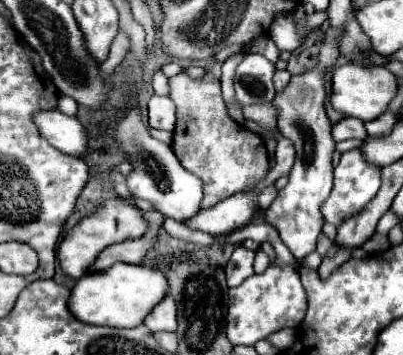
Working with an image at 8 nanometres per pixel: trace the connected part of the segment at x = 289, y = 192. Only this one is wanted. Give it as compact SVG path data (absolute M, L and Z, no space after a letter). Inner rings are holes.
M334 29L326 31L324 45L320 49L320 65L312 73L302 73L290 79L288 87L274 97L274 105L278 107L278 129L284 137L288 137L294 147L296 155L302 157L302 163L294 163L290 171L288 185L278 193L274 203L266 211L266 221L280 233L280 239L286 243L290 253L296 259L306 257L316 249L316 237L322 231L322 213L320 205L330 195L332 189L332 153L334 153L334 141L330 137L330 121L326 117L324 99L324 71L332 67L338 59L338 45L336 45L338 33Z

